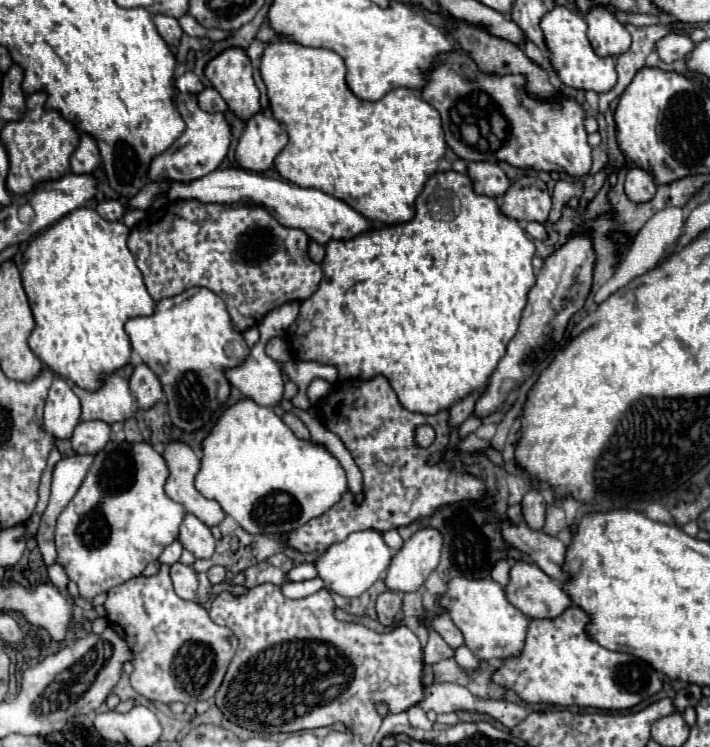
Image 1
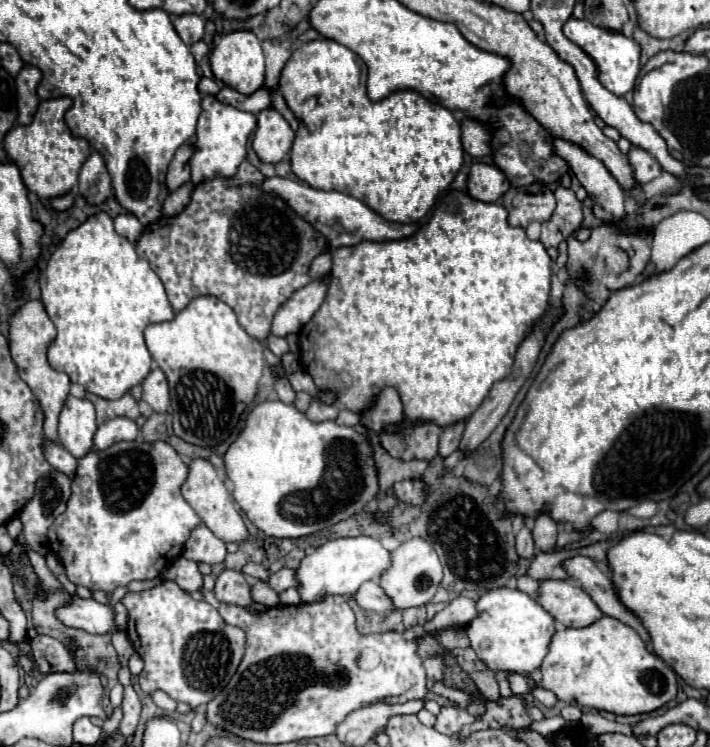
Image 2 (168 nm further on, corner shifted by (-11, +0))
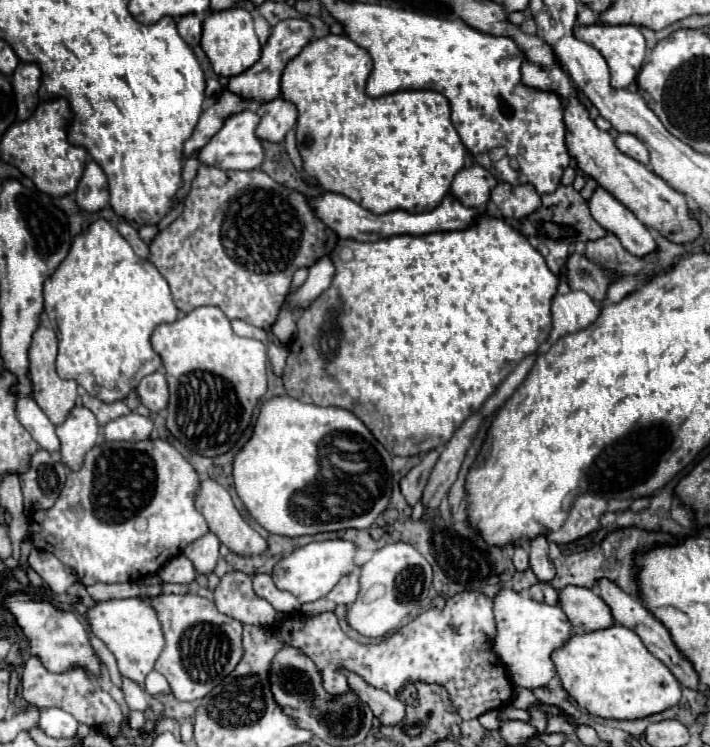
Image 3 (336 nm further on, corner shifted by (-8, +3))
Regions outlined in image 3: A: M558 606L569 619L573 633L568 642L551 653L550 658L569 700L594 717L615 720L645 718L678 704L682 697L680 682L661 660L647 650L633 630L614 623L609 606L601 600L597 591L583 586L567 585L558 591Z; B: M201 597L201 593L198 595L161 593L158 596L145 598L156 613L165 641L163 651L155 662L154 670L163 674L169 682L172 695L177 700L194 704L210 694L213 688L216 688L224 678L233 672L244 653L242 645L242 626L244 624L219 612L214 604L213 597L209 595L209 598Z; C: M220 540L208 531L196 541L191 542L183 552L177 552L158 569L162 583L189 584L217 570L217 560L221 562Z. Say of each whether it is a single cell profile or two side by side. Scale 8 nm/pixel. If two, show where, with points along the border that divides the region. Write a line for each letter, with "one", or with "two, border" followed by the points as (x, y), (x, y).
A: two, border (613, 623), (593, 631), (573, 632)
B: one
C: two, border (183, 552), (191, 563), (198, 574)

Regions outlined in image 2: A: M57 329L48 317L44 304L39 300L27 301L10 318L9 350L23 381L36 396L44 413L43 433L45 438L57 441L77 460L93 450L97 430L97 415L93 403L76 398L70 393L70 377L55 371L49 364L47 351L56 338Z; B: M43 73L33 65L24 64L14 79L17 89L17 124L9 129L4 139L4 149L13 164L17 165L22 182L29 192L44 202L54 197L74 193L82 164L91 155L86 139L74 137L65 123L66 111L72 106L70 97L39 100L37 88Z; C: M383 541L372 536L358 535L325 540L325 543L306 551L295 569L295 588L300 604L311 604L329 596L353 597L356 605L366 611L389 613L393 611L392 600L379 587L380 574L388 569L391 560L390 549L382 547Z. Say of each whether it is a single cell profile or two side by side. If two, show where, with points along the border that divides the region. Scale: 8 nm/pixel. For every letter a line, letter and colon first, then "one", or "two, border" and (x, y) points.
A: two, border (69, 395), (59, 412), (56, 428), (57, 440)
B: two, border (39, 100), (31, 120), (27, 124), (17, 124)
C: two, border (377, 581), (375, 579), (366, 580), (353, 593), (353, 596)

